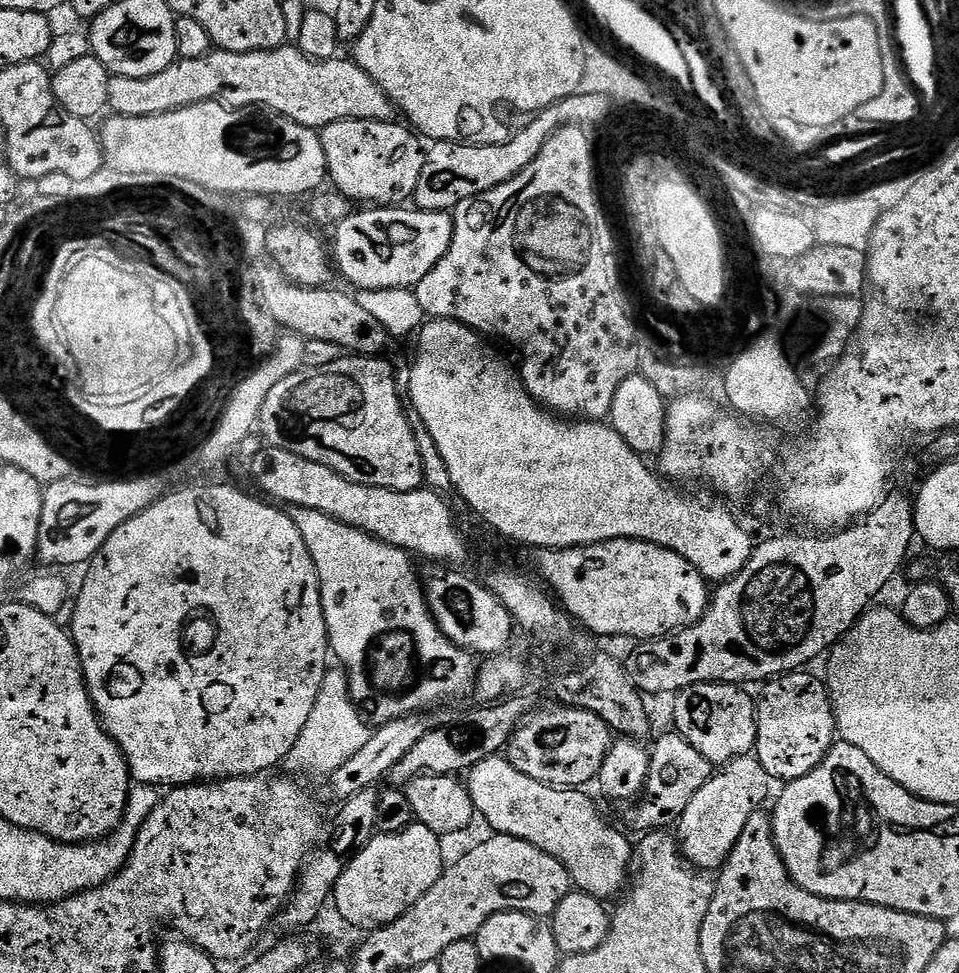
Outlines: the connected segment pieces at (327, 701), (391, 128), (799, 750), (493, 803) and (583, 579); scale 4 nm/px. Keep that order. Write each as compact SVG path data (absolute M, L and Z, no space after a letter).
M329 667L328 673L324 676L322 690L318 690L318 702L314 702L314 710L310 714L306 727L298 742L290 750L290 754L284 759L282 768L288 774L301 772L304 776L321 776L327 778L332 775L342 762L354 758L366 742L370 742L373 729L369 721L362 715L358 705L352 700L348 692L348 673L339 667Z
M343 120L319 129L322 150L326 150L328 180L341 196L360 206L400 206L415 197L426 148L411 127L396 123Z
M811 671L785 672L783 676L777 676L763 685L764 693L758 696L756 705L756 760L762 762L762 770L773 781L787 782L797 780L810 770L814 770L826 758L826 754L837 743L836 715L832 709L832 698L828 694L827 683L816 676L811 676Z
M503 755L491 756L475 764L467 773L466 783L472 804L476 807L476 816L484 819L492 827L493 833L522 838L530 842L530 846L550 854L550 858L558 858L558 862L566 866L568 877L579 891L588 892L603 901L607 901L608 896L619 897L625 891L634 864L633 841L628 841L618 829L611 828L600 817L600 812L596 809L595 802L587 796L587 791L555 788L553 784L538 782L538 778L522 774L522 770L515 768Z
M618 538L617 540L607 540L601 544L585 544L582 548L541 548L535 553L536 572L535 575L550 589L553 597L558 601L561 609L572 617L577 625L589 628L596 636L637 636L637 641L655 640L662 636L667 636L669 632L677 631L681 628L688 628L694 622L702 618L702 614L708 609L710 599L710 584L704 579L697 568L690 566L686 558L682 558L674 550L663 548L657 544L651 544L645 540L627 540Z

